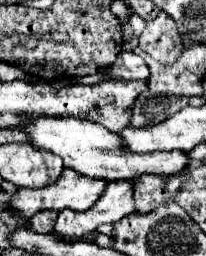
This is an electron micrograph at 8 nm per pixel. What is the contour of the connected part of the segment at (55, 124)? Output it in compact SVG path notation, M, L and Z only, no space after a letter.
M38 118L22 128L32 136L32 146L58 154L64 160L64 166L76 172L84 172L86 176L104 176L104 180L132 180L142 174L178 174L188 162L188 156L182 152L130 152L124 148L124 142L118 134L108 132L100 124L88 124L88 120Z

